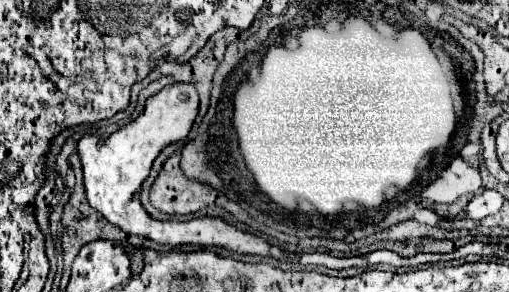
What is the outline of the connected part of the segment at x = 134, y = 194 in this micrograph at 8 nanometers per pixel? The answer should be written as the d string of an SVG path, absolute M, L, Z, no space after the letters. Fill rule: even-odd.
M176 83L164 87L158 95L152 95L146 101L144 113L128 123L126 127L114 131L108 137L96 137L96 135L84 135L78 141L78 155L84 169L84 187L90 205L100 211L110 223L116 227L122 227L126 233L142 235L148 239L154 239L160 245L222 245L226 249L238 251L238 253L254 253L254 255L269 254L278 260L278 257L286 261L286 252L276 246L270 246L264 239L240 231L234 225L218 219L218 217L200 217L192 221L156 221L152 219L146 209L140 203L140 189L144 179L148 177L154 159L160 155L160 151L176 143L180 139L186 139L190 133L194 119L198 115L198 91L190 83Z

